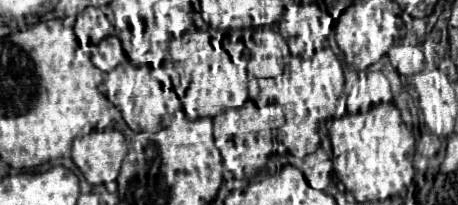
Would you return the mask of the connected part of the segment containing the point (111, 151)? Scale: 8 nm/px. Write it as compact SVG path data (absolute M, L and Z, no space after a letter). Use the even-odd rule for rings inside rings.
M93 130L72 143L72 161L92 185L116 181L120 163L128 153L128 143L120 131Z

